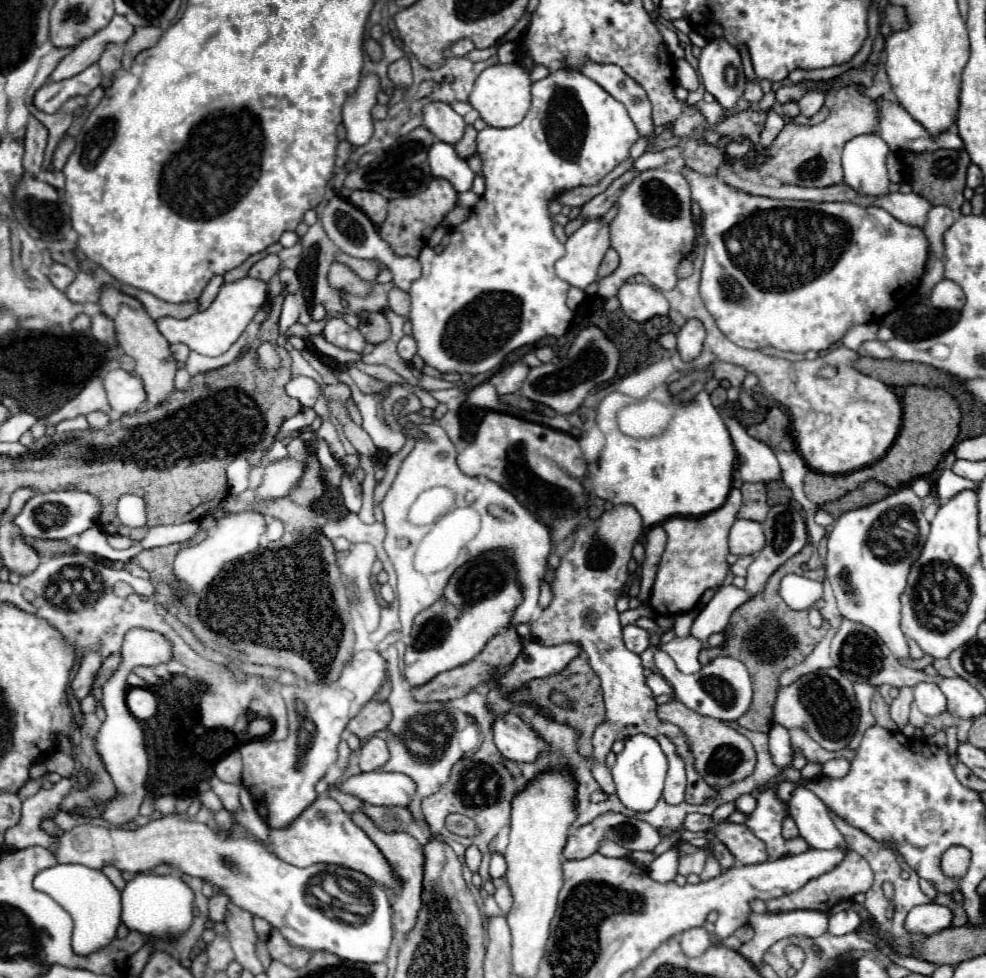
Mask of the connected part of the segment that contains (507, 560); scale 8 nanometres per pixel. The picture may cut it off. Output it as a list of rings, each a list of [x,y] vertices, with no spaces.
[[[491,549],[461,565],[449,579],[443,597],[429,609],[423,609],[413,623],[411,643],[405,649],[407,681],[417,687],[443,671],[475,659],[491,637],[511,627],[511,617],[521,601],[523,587],[509,551]]]

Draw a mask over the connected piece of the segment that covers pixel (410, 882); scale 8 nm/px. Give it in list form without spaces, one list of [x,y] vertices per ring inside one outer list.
[[[355,811],[351,815],[351,819],[381,849],[381,853],[387,857],[387,861],[391,863],[397,877],[403,881],[401,891],[395,895],[395,903],[393,903],[393,927],[397,933],[407,935],[407,931],[411,931],[411,927],[415,927],[415,919],[419,917],[419,907],[423,905],[423,901],[421,901],[421,893],[423,893],[423,845],[415,837],[411,837],[409,833],[383,833],[361,811]]]

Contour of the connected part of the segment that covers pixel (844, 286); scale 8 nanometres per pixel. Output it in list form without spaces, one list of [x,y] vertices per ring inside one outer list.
[[[683,167],[681,173],[687,177],[687,181],[691,185],[693,199],[703,209],[703,235],[707,239],[707,247],[705,247],[705,261],[703,261],[701,287],[699,287],[701,299],[703,299],[707,311],[711,313],[711,317],[715,319],[717,327],[723,331],[723,335],[727,335],[739,347],[761,349],[761,347],[771,345],[771,347],[777,347],[783,351],[795,351],[795,353],[805,353],[809,349],[825,351],[843,337],[843,333],[847,331],[849,325],[877,321],[879,317],[889,313],[903,295],[907,295],[921,283],[921,275],[925,271],[927,253],[929,253],[929,241],[927,241],[925,233],[919,227],[911,227],[911,225],[897,221],[893,215],[889,215],[881,207],[861,207],[861,205],[847,203],[847,201],[845,203],[815,203],[815,201],[789,201],[789,199],[779,201],[779,199],[771,199],[771,197],[757,197],[757,195],[737,191],[737,189],[717,181],[715,177],[699,175],[687,167]]]

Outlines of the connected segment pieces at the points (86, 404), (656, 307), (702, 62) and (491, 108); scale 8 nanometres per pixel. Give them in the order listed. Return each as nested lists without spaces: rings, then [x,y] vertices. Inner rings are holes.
[[[99,375],[97,379],[89,381],[77,397],[73,397],[69,403],[65,403],[59,411],[51,413],[45,417],[47,427],[57,427],[57,423],[65,419],[75,419],[79,415],[89,415],[93,411],[103,411],[109,417],[115,417],[111,411],[111,405],[107,403],[107,393],[103,391],[103,377]]]
[[[623,283],[617,291],[617,299],[625,315],[633,321],[647,321],[655,315],[667,315],[669,303],[661,291],[651,285],[641,283]]]
[[[709,41],[699,57],[699,75],[705,89],[715,97],[723,109],[733,109],[745,91],[745,75],[741,57],[735,47],[727,41]],[[733,67],[737,79],[733,85],[727,83],[727,69]]]
[[[517,63],[493,65],[477,77],[475,87],[469,95],[469,103],[489,127],[499,127],[499,129],[501,127],[513,127],[513,125],[523,121],[523,117],[527,115],[529,105],[531,105],[529,73]]]

